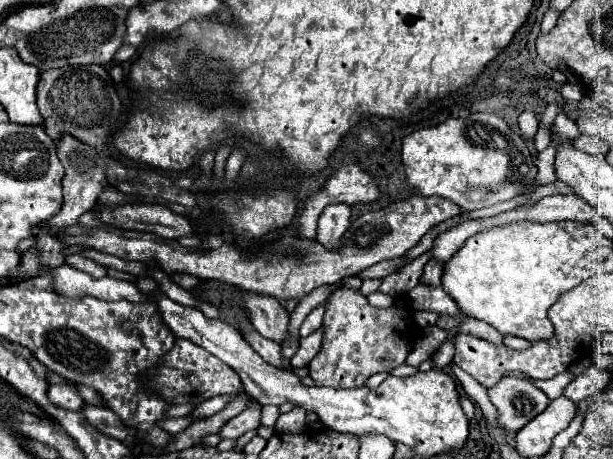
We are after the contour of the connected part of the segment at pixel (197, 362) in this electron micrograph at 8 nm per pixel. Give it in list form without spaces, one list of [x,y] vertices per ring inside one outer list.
[[[176,339],[176,345],[172,351],[162,359],[158,371],[148,371],[150,375],[150,387],[160,391],[160,395],[176,405],[176,403],[202,403],[210,397],[224,395],[224,393],[236,393],[242,385],[238,373],[222,363],[218,357],[212,357],[206,349],[200,349],[200,345],[194,345],[192,341]]]

